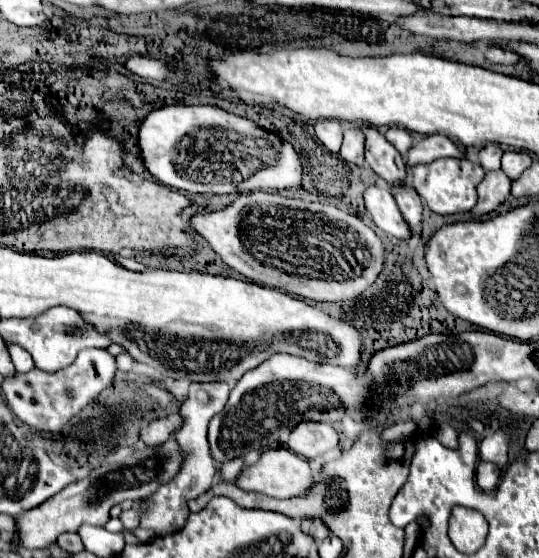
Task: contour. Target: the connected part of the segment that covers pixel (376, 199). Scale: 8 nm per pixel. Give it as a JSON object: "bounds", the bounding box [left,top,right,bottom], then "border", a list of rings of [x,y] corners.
{"bounds":[364,183,412,241],"border":[[[376,183],[368,187],[364,193],[364,203],[378,229],[382,229],[384,233],[396,239],[404,239],[404,241],[412,239],[412,229],[408,229],[408,223],[404,221],[386,183]]]}

